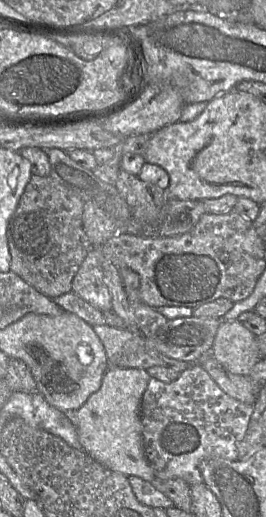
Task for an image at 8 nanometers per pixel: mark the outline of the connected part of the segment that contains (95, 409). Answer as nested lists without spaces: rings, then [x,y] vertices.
[[[109,367],[100,388],[77,410],[64,412],[75,426],[83,449],[104,467],[152,482],[156,477],[146,458],[141,422],[141,401],[151,379],[145,369]]]

